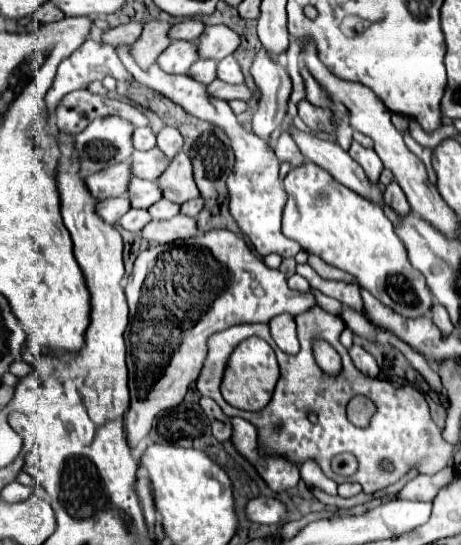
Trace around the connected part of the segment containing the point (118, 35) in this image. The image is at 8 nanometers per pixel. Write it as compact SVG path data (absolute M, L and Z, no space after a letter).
M129 21L125 25L119 25L119 27L113 27L109 31L105 31L101 35L101 41L109 43L109 45L121 45L121 43L135 43L137 41L137 35L141 35L141 27L143 27L143 21Z

